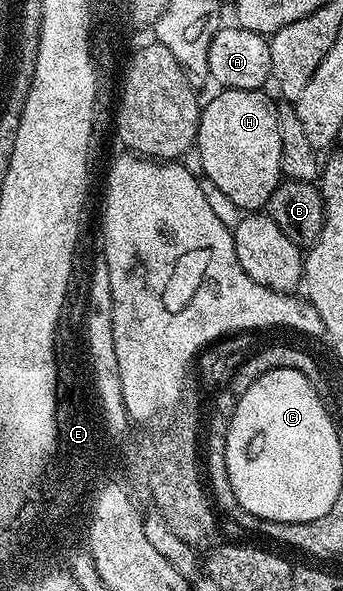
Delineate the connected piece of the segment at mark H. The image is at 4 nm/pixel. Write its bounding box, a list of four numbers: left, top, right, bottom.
[197,89,283,213]

